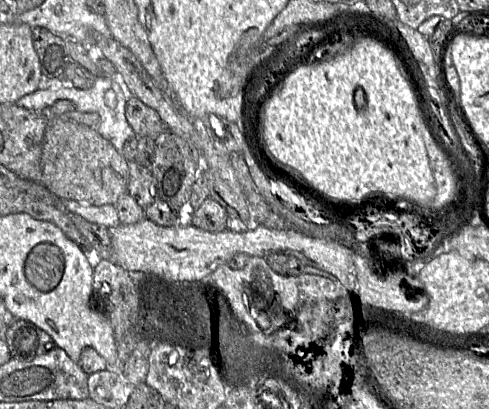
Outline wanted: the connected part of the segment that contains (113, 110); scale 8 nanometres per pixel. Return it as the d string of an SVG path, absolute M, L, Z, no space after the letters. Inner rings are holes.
M97 76L93 86L87 90L75 88L69 84L62 87L48 87L37 89L17 100L16 105L37 112L50 107L58 100L70 100L74 103L75 110L79 112L97 113L100 121L97 132L108 140L118 153L122 155L124 142L135 135L125 117L125 105L129 98L124 83L118 77Z

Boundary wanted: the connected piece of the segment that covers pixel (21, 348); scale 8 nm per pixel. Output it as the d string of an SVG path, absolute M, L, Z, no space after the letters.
M15 320L3 328L6 341L13 358L30 361L56 347L54 340L36 325L25 320Z

